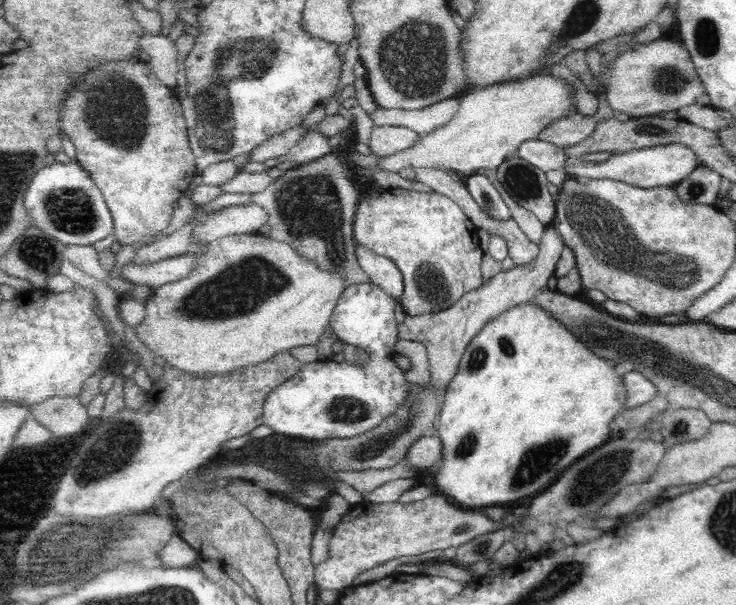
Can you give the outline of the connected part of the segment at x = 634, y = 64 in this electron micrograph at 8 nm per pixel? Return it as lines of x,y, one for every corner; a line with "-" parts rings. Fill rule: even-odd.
667,37
637,45
632,50
622,51
610,64
600,65
600,74
594,75
598,88
593,92
598,99
604,99
612,110
625,112
631,117
658,115
669,110
694,103
696,96
705,92
688,49

